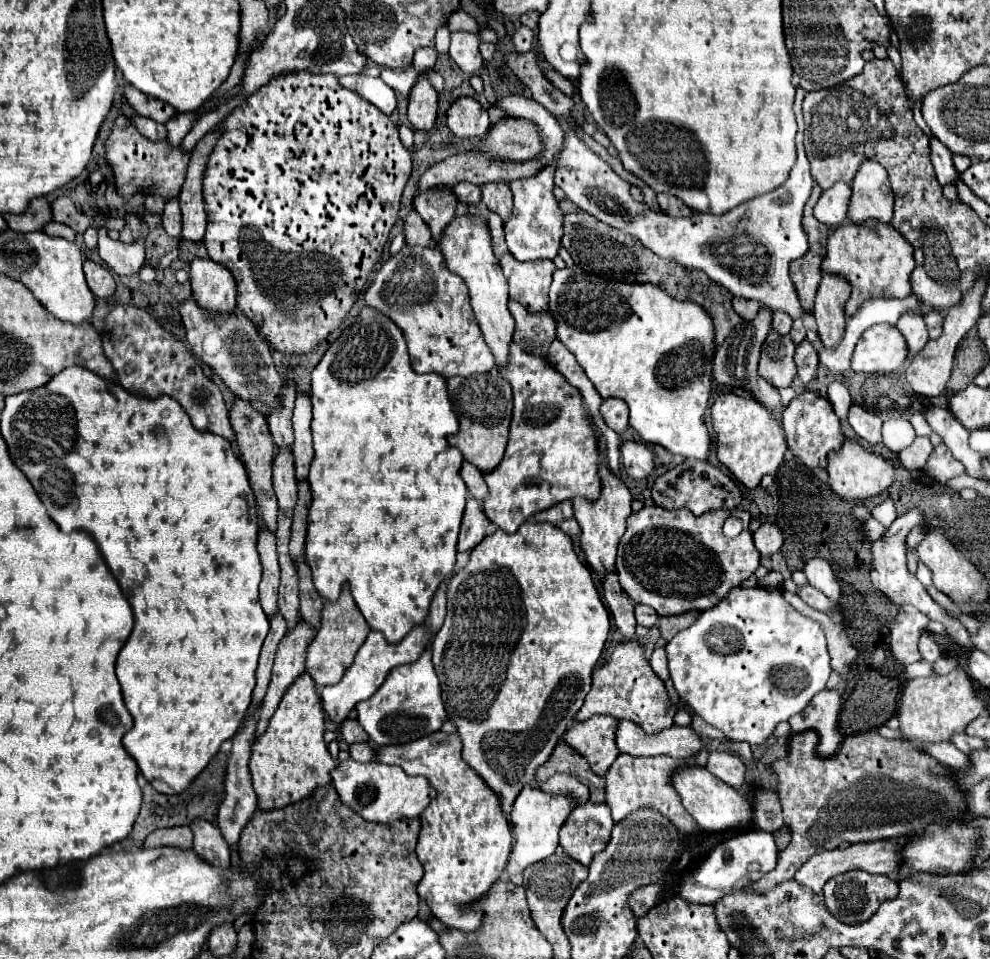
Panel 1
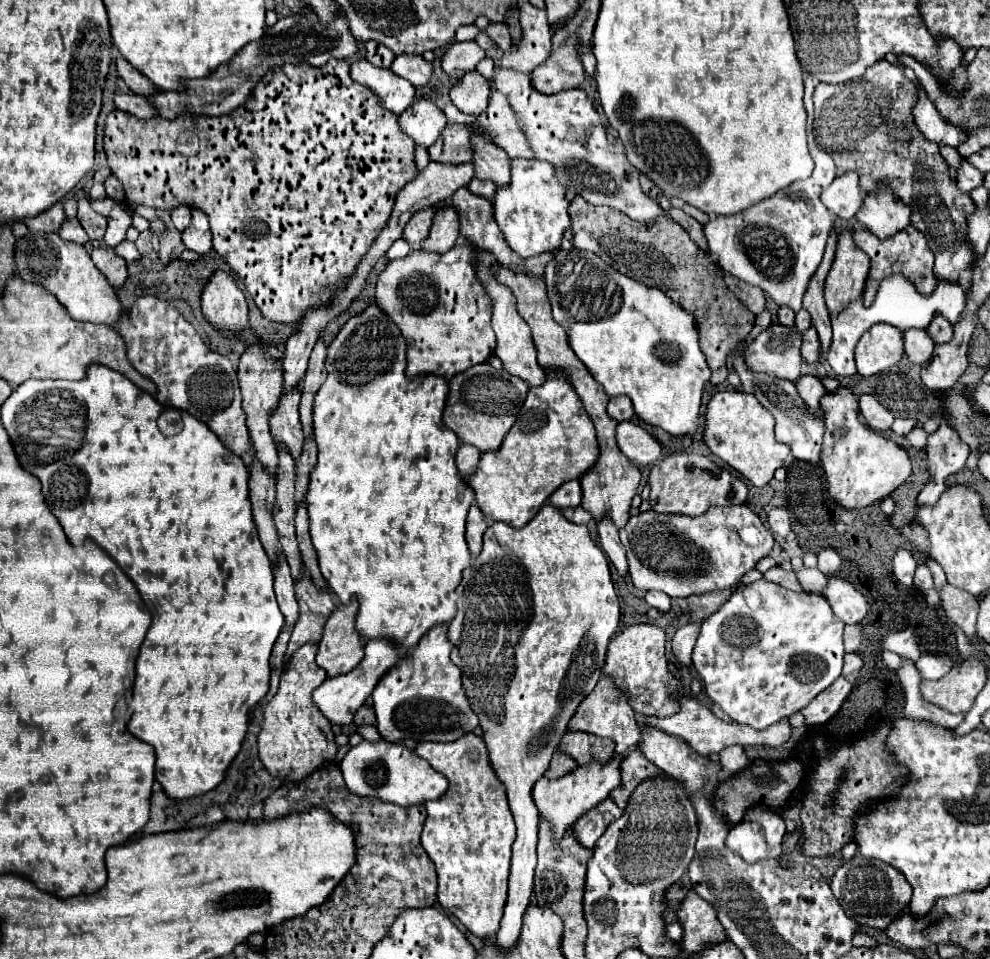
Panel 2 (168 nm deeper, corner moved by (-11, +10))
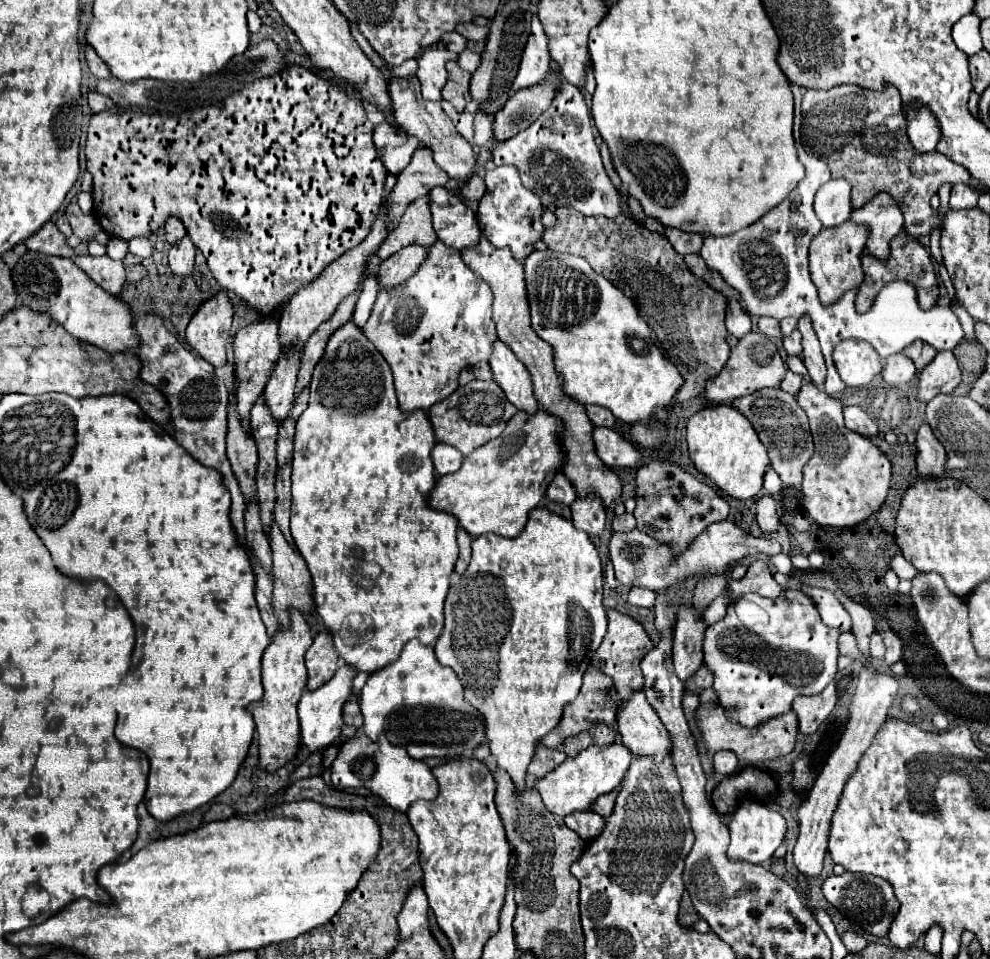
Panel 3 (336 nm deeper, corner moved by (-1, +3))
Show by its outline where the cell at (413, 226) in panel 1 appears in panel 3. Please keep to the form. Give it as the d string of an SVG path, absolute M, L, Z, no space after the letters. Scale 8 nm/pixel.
M420 197L408 205L400 223L388 233L388 239L380 245L378 257L388 259L396 251L400 251L412 243L420 243L424 247L430 247L436 239L438 237L436 237L436 231L432 227L430 199Z

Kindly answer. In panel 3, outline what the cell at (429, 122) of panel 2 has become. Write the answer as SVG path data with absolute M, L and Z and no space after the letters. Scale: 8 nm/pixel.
M382 121L374 129L374 145L380 157L384 157L388 173L400 173L410 163L418 143L420 141L416 141L416 137L404 135L394 123L388 121Z

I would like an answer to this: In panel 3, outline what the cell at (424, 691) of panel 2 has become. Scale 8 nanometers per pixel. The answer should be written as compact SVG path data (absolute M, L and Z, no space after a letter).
M412 639L404 653L388 667L374 671L360 693L364 715L362 733L372 741L384 735L390 743L404 747L414 759L470 755L484 743L480 713L464 701L464 687L450 667L440 665L434 647Z

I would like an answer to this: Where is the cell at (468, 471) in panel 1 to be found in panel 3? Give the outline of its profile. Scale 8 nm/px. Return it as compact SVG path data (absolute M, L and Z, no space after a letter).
M436 443L432 451L432 461L434 461L436 475L450 475L462 467L464 457L460 455L458 449L444 445L444 443Z

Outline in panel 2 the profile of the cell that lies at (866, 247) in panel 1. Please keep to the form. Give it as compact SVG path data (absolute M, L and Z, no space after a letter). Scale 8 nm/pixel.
M908 226L906 230L900 230L898 234L894 234L892 238L886 238L886 240L878 240L868 230L856 230L854 242L860 250L864 250L870 256L870 262L872 262L870 274L868 274L868 286L864 290L864 304L866 306L870 306L874 302L880 282L884 278L888 278L890 274L894 274L896 266L908 266L908 278L914 282L914 286L918 288L920 294L932 294L934 288L938 286L938 278L934 276L934 254L930 252L922 232L918 232L914 226Z

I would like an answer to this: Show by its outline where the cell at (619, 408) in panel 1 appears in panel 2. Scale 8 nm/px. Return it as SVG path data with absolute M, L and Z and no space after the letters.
M614 396L614 398L610 398L610 402L608 402L608 414L610 414L614 420L618 420L618 422L622 422L622 420L632 420L634 408L632 408L630 398L628 398L628 396Z

